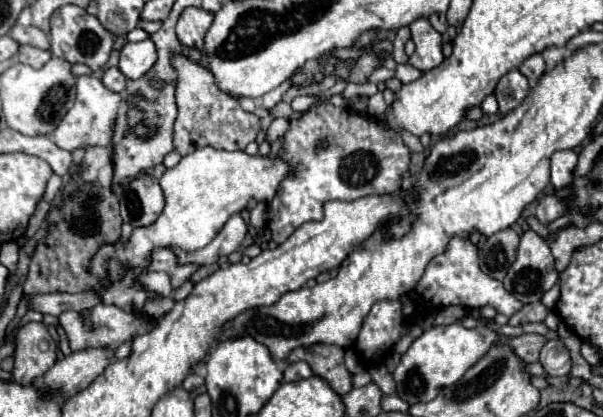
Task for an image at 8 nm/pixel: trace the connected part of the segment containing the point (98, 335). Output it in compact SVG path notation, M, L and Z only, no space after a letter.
M97 304L91 310L91 326L85 324L77 312L65 312L59 316L59 324L65 328L67 336L69 336L69 344L71 350L85 350L85 348L99 348L99 346L109 346L109 348L117 348L119 344L123 344L125 340L131 340L143 332L151 330L151 322L141 322L133 312L125 312L117 306L107 306L107 304Z

